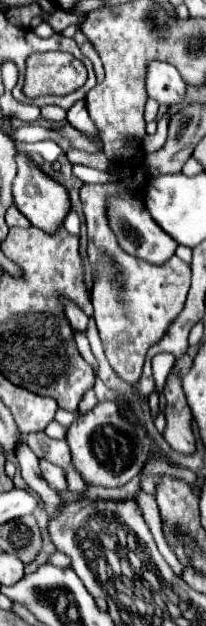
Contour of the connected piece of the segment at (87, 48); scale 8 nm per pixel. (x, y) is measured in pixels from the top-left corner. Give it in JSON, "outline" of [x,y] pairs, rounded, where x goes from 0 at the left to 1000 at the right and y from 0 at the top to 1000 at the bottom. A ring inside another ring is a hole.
{"outline":[[[379,53],[369,56],[369,69],[379,69],[379,75],[398,78],[398,85],[447,97],[447,104],[456,104],[456,113],[466,113],[466,123],[476,123],[476,129],[495,129],[505,126],[505,107],[495,107],[495,97],[485,97],[485,88],[476,88],[476,81],[456,78],[456,72],[398,56],[398,53]]]}

